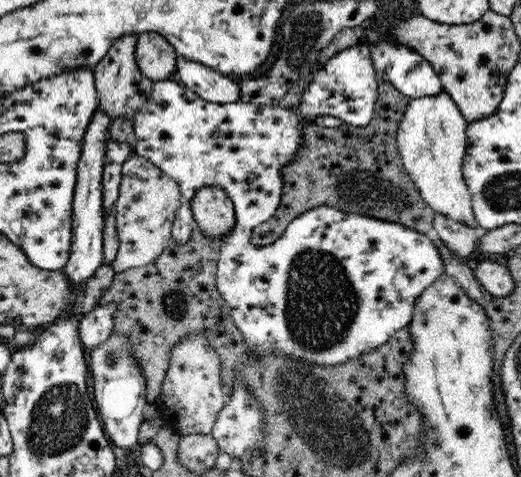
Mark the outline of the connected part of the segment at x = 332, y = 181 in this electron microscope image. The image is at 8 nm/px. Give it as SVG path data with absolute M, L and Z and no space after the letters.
M384 80L378 81L378 94L374 117L365 127L346 122L332 128L315 123L304 127L304 147L298 148L294 159L281 169L284 189L281 189L280 207L267 222L252 229L252 244L274 243L292 219L320 205L400 223L423 234L432 229L435 212L423 201L410 179L397 147L398 125L411 99Z

